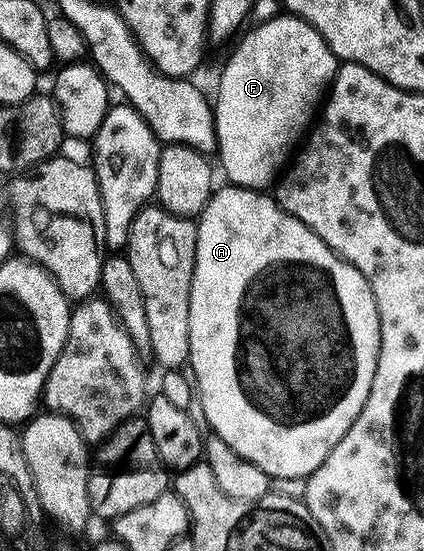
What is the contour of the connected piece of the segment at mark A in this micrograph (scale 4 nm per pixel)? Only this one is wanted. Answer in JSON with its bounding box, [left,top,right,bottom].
[190,185,380,481]

